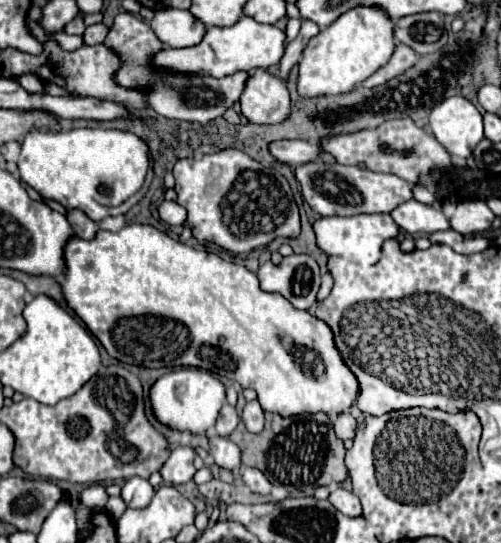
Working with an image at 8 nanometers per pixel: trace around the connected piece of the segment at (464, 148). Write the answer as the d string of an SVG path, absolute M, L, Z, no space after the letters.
M452 96L446 98L444 102L440 102L438 106L432 108L430 118L428 118L428 126L434 134L434 138L452 154L460 159L466 159L470 156L470 152L474 150L474 144L478 144L484 138L484 130L482 130L482 114L478 112L478 108L462 98L462 96Z

